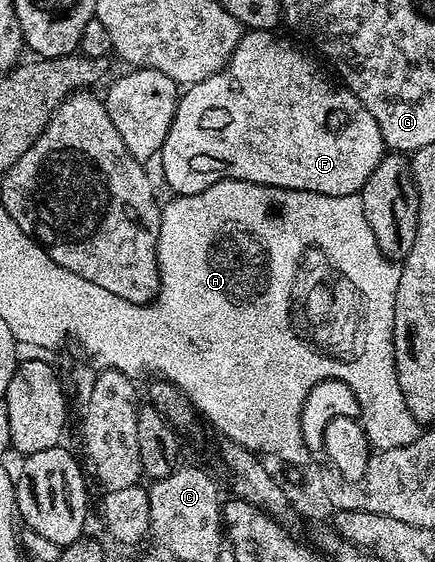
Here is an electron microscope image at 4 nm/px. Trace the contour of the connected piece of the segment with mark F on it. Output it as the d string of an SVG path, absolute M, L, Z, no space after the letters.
M245 30L240 36L234 53L228 58L228 64L218 73L206 77L206 81L198 81L187 88L188 91L179 96L174 113L174 121L170 125L170 133L166 133L166 141L158 156L160 171L164 179L173 187L176 195L193 195L210 185L217 179L241 179L267 187L290 188L292 191L313 191L319 195L354 195L364 187L364 182L374 173L374 169L386 154L384 138L378 129L378 121L370 117L370 109L354 97L354 93L343 85L331 83L294 44L272 31Z

